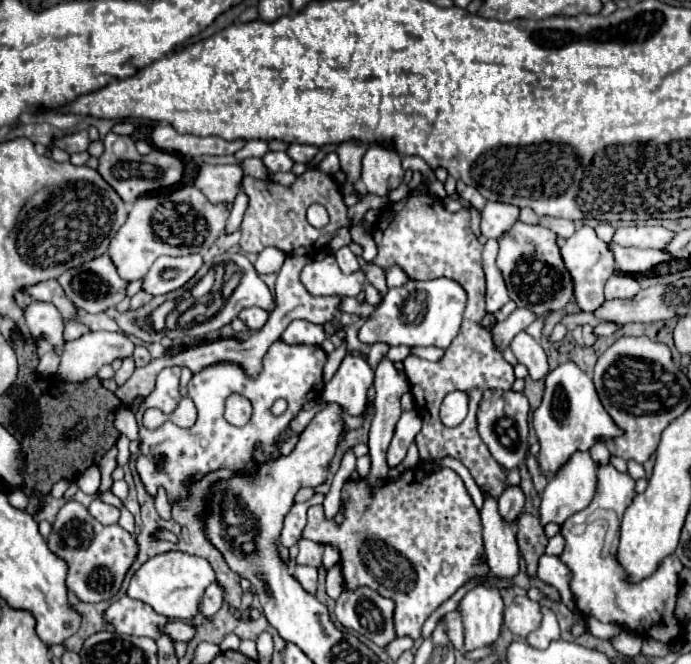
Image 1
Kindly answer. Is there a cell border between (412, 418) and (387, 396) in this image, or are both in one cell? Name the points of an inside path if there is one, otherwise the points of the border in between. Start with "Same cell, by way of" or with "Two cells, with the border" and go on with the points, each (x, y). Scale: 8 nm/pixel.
Two cells, with the border (389, 470), (386, 453), (394, 436), (397, 422), (400, 420), (403, 412)

